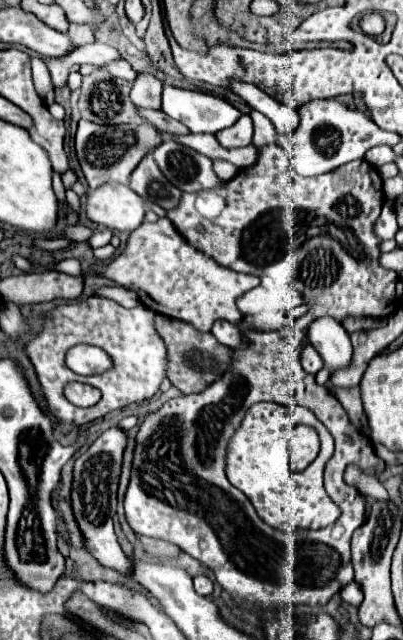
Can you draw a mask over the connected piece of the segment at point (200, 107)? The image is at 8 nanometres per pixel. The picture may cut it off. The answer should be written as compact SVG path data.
M169 84L163 86L161 110L167 116L183 122L191 132L209 134L233 126L241 116L235 106L231 106L219 96L201 90L185 90Z

